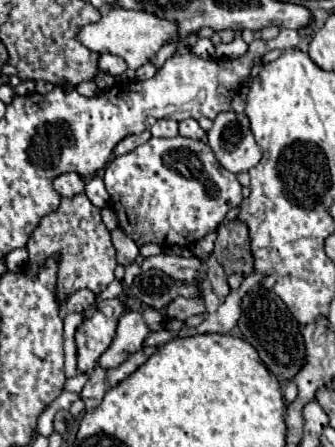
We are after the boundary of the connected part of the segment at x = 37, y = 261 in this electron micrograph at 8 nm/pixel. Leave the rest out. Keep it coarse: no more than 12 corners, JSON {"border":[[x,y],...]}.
{"border":[[85,193],[63,197],[27,241],[27,273],[59,253],[55,295],[115,279],[111,233]]}

